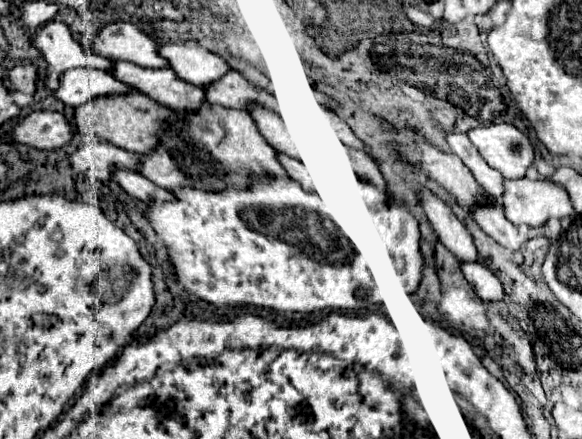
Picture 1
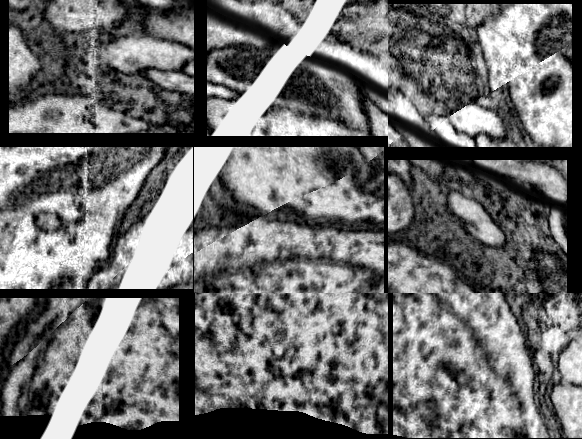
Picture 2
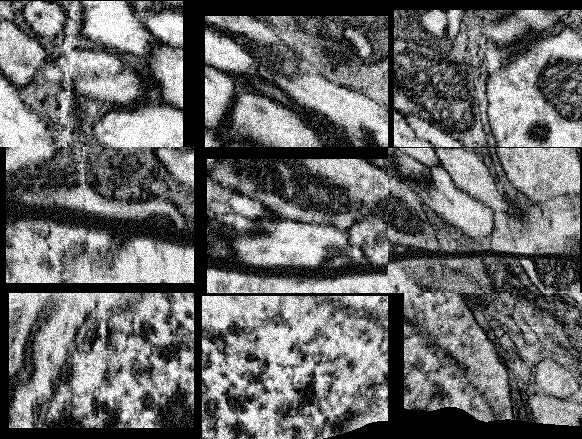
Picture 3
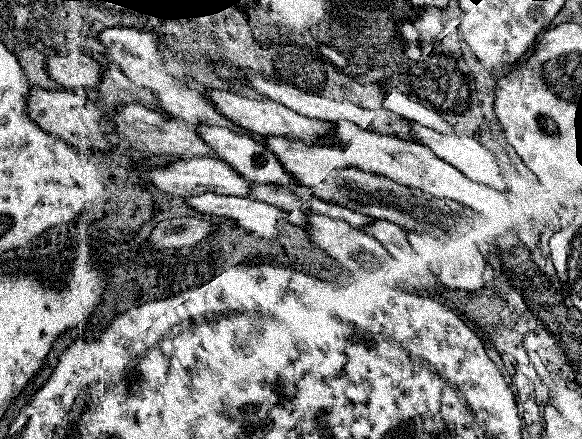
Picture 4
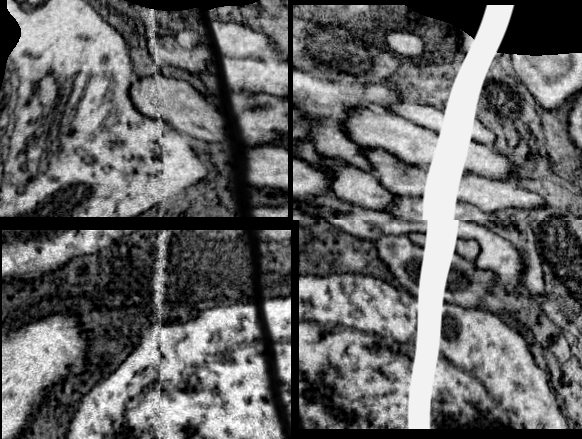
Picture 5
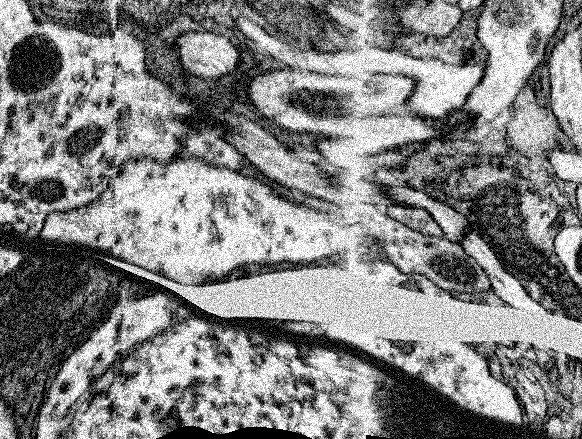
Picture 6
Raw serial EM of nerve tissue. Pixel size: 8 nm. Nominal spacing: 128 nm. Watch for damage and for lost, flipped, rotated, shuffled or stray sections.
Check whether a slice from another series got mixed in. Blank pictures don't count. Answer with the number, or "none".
none

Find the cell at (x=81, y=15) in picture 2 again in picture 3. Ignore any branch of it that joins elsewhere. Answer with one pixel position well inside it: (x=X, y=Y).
(x=96, y=74)

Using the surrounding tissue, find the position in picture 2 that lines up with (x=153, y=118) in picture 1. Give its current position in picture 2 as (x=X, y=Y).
(x=174, y=8)

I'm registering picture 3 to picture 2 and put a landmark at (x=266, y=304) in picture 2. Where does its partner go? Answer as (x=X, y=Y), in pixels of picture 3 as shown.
(x=235, y=335)

